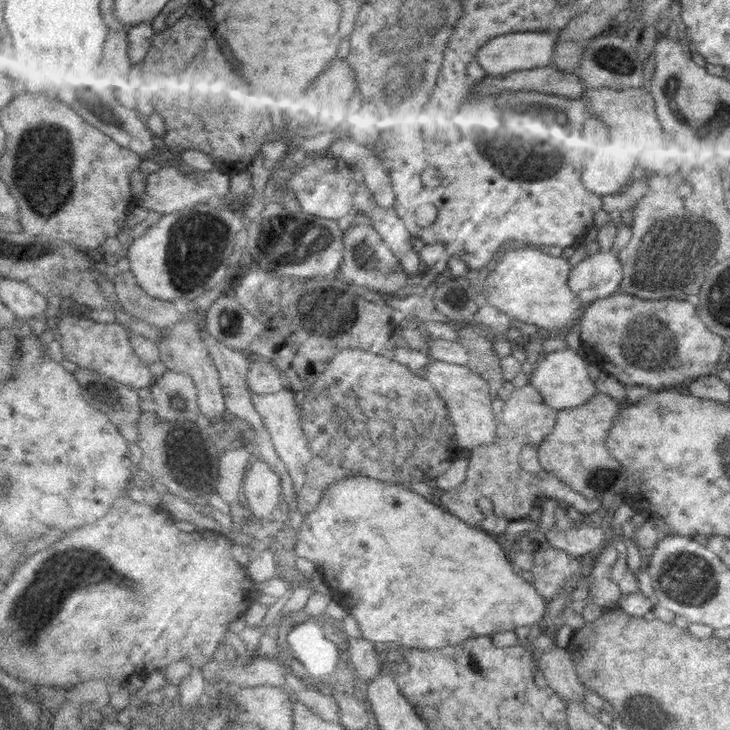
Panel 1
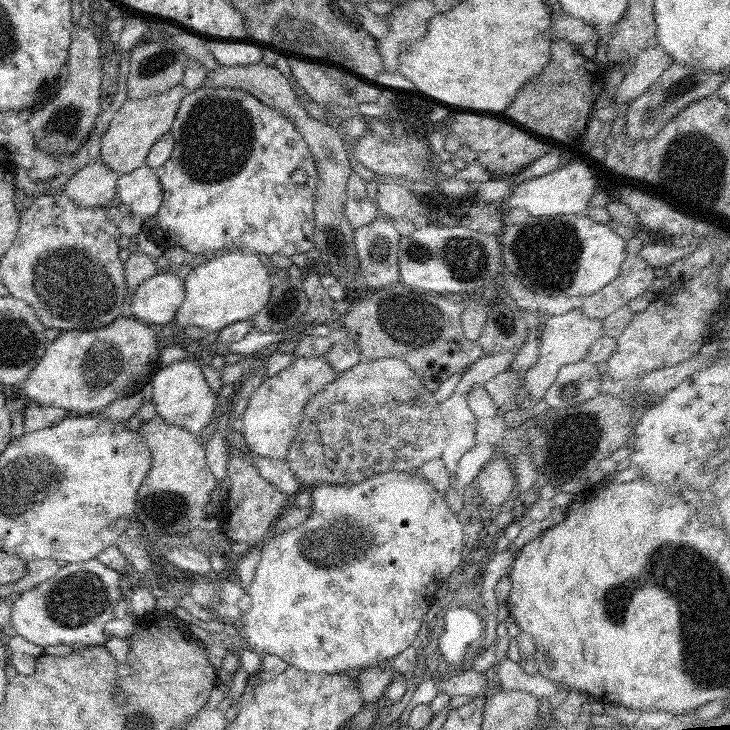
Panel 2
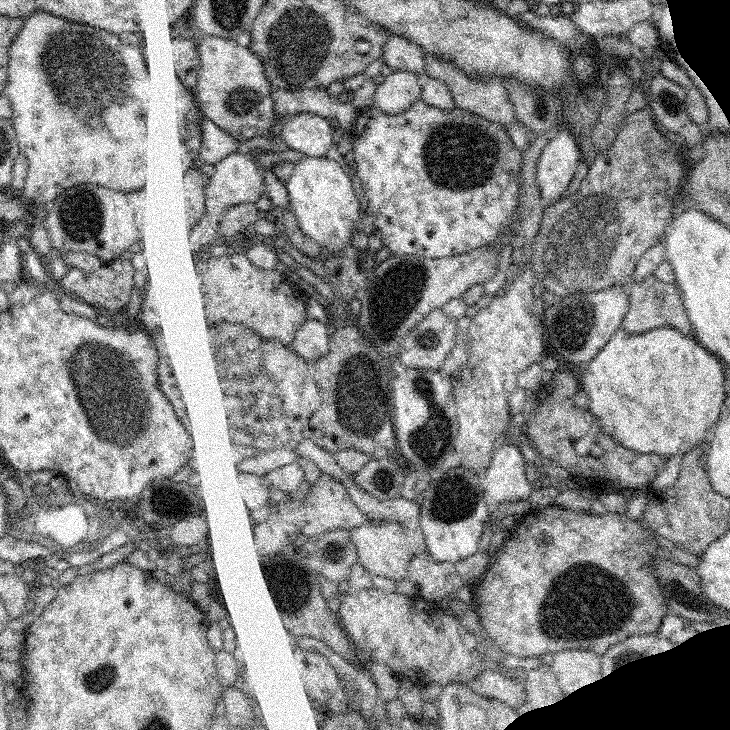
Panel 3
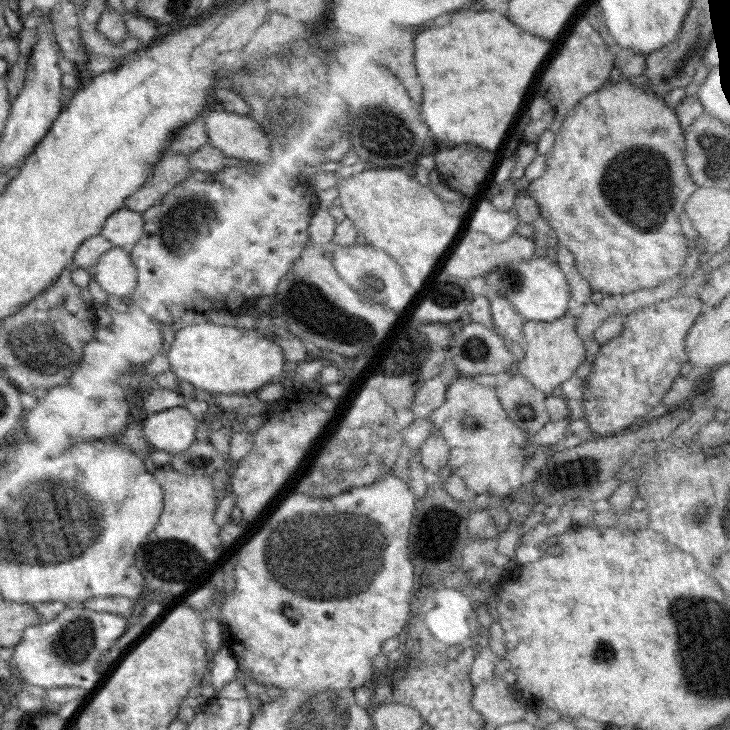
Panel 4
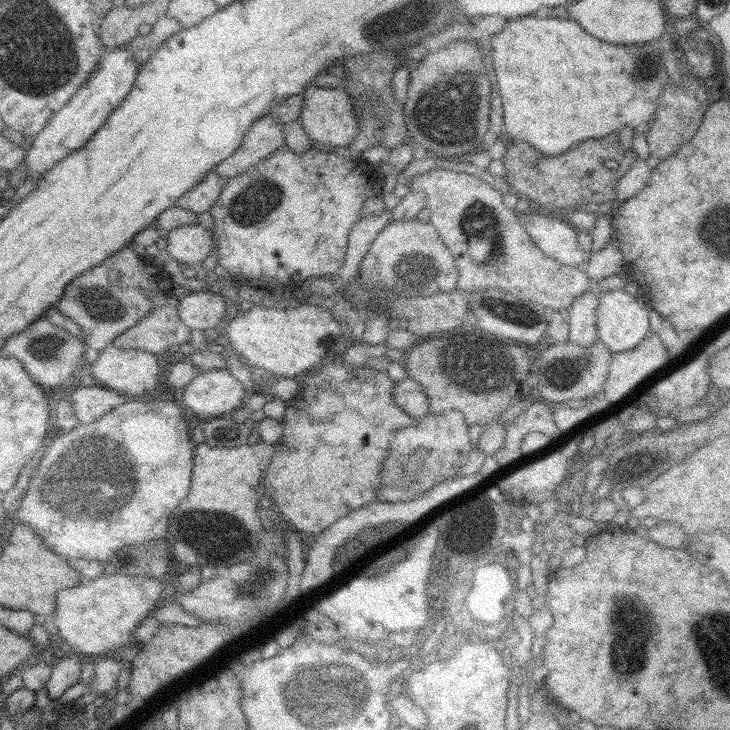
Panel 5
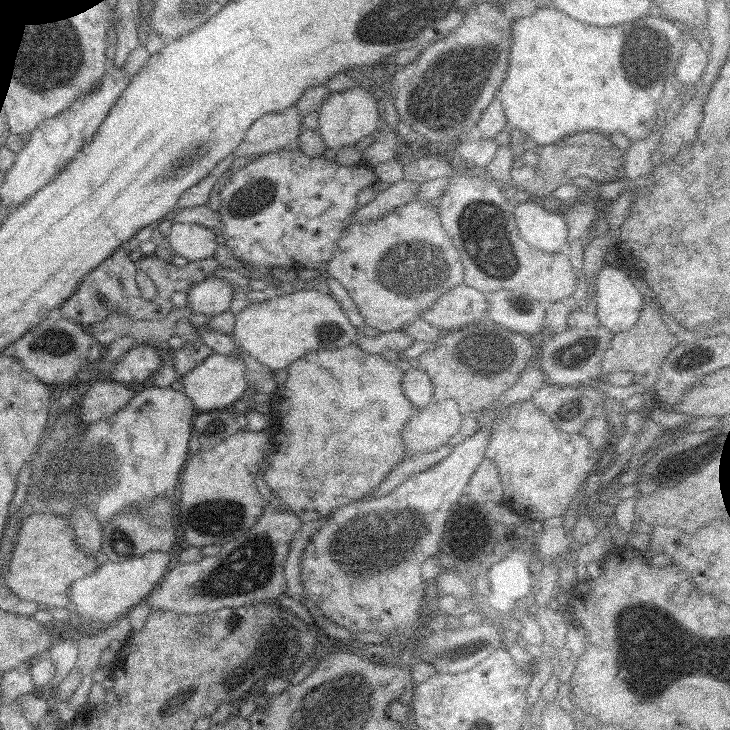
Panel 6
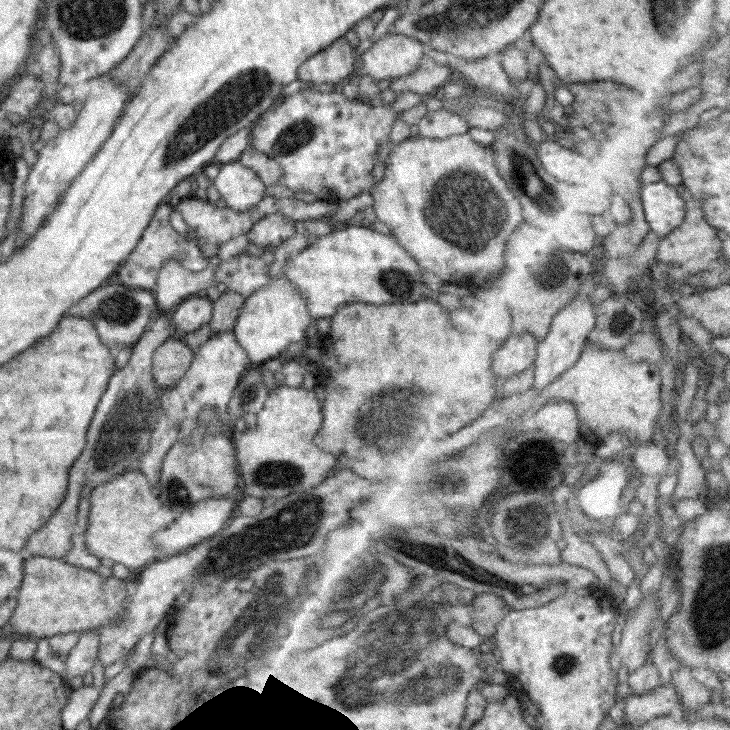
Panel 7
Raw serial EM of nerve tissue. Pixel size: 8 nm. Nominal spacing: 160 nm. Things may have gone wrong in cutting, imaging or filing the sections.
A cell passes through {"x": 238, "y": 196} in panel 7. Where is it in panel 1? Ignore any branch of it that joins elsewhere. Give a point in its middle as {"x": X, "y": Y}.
{"x": 605, "y": 167}

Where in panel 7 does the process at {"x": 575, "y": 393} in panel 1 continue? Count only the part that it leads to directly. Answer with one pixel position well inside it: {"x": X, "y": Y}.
{"x": 267, "y": 321}

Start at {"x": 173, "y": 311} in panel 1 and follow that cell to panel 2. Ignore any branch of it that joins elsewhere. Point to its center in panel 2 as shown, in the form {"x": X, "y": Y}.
{"x": 635, "y": 281}

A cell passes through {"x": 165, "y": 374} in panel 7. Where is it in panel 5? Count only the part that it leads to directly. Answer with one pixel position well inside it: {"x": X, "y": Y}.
{"x": 90, "y": 403}

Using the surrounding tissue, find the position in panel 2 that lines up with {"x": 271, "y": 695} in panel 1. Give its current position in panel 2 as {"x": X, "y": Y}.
{"x": 477, "y": 699}

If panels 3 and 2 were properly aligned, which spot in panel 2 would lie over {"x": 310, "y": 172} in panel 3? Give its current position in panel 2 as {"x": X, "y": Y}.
{"x": 204, "y": 300}

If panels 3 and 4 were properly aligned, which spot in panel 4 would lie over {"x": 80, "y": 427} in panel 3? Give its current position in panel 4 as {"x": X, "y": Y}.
{"x": 342, "y": 607}

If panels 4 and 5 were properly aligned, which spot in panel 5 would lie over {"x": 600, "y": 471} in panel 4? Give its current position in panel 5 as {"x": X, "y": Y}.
{"x": 635, "y": 475}

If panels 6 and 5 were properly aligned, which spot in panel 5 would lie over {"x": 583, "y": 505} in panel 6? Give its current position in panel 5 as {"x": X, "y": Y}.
{"x": 572, "y": 489}

